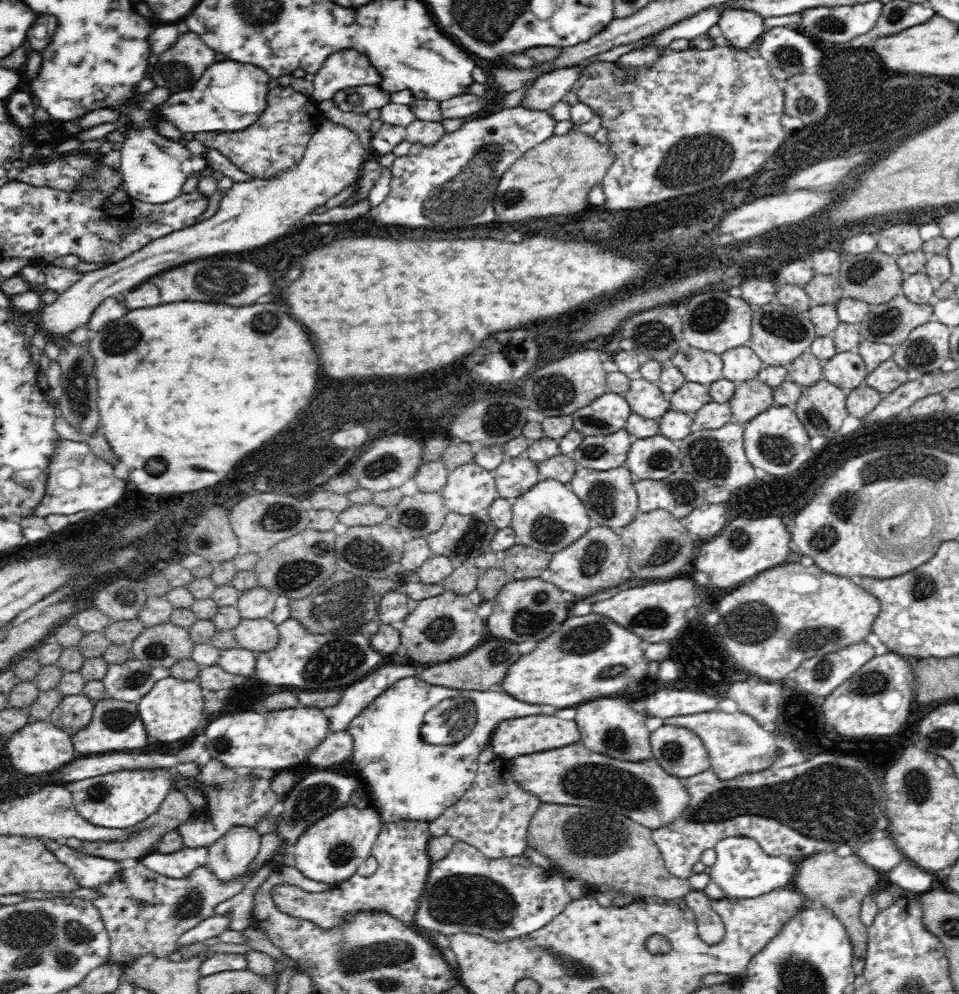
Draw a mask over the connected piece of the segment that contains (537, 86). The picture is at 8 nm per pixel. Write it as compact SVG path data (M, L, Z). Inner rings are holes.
M564 67L540 75L526 90L519 106L532 111L550 111L570 91L580 70L580 67Z

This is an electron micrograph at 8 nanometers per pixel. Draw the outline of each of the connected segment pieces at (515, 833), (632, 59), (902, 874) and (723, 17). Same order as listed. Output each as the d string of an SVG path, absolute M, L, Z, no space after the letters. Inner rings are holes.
M492 748L484 749L477 763L476 776L464 796L432 822L428 822L429 836L450 835L457 841L471 844L491 859L520 856L526 849L530 819L542 802L514 780L511 764L500 759Z
M646 46L643 49L634 49L629 53L620 56L614 63L622 73L626 73L626 78L622 83L629 83L636 79L638 74L648 71L653 64L666 52L667 48Z
M904 858L892 870L889 870L887 875L891 887L902 888L911 895L934 890L934 881L939 874L928 874L920 870L913 861Z
M723 9L716 24L722 31L724 38L729 40L736 49L752 50L752 43L756 40L760 41L762 34L764 34L764 18L748 9Z

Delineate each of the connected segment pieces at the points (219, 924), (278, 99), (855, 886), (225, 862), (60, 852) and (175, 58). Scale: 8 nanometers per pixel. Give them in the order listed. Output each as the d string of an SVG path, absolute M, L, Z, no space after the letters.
M216 914L210 918L200 921L198 926L187 930L184 935L177 941L177 950L166 957L169 962L182 962L182 950L192 946L192 944L200 944L206 939L219 936L225 931L230 922L230 915Z
M276 87L269 91L264 113L244 130L236 132L197 132L194 140L210 150L218 150L229 158L242 172L253 178L270 180L295 167L303 159L306 147L316 129L324 122L318 103L311 96L296 92L293 87Z
M824 851L812 854L801 862L798 872L791 883L809 901L832 912L838 921L844 925L853 949L853 970L855 975L863 975L864 960L867 956L867 926L861 921L861 904L866 896L875 896L882 889L878 871L868 866L861 858L850 855L841 857L834 851Z
M238 825L207 848L206 865L220 880L234 880L256 858L261 834L254 826Z
M38 838L48 851L52 851L60 863L68 865L72 874L78 879L82 887L96 888L100 884L106 884L118 874L125 866L133 866L136 860L108 860L92 856L84 850L68 847L63 841L51 838Z
M194 32L179 36L170 50L158 56L160 72L168 80L168 92L191 89L204 71L216 63L216 54Z

